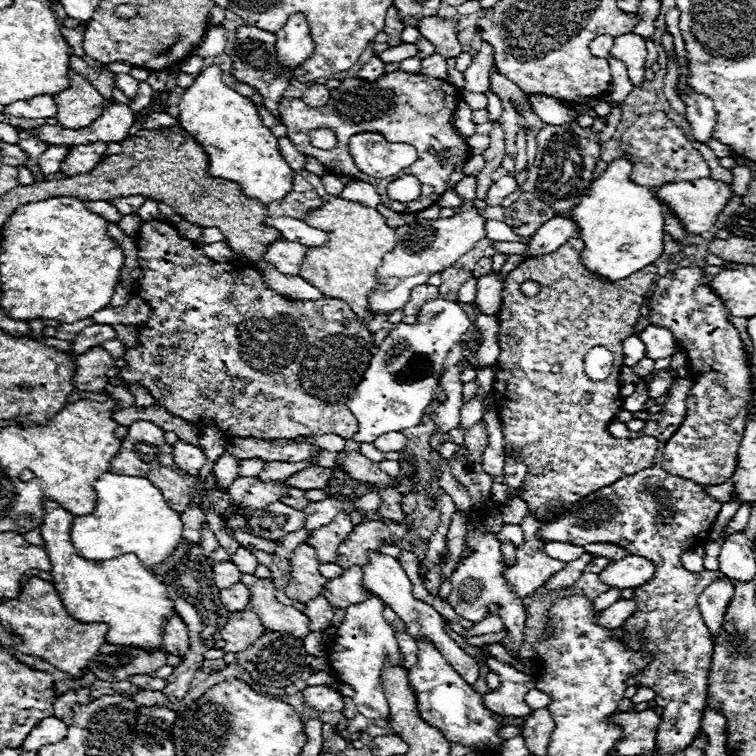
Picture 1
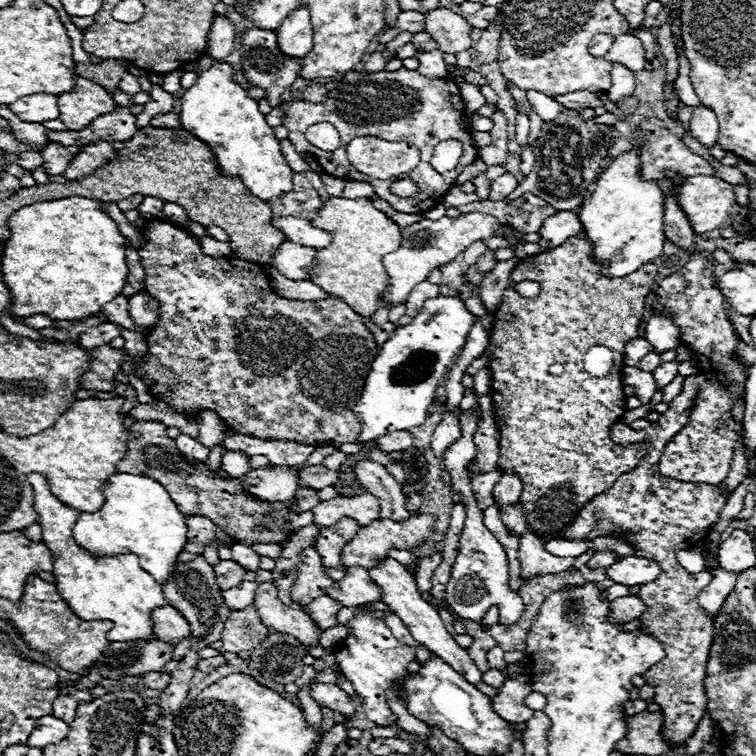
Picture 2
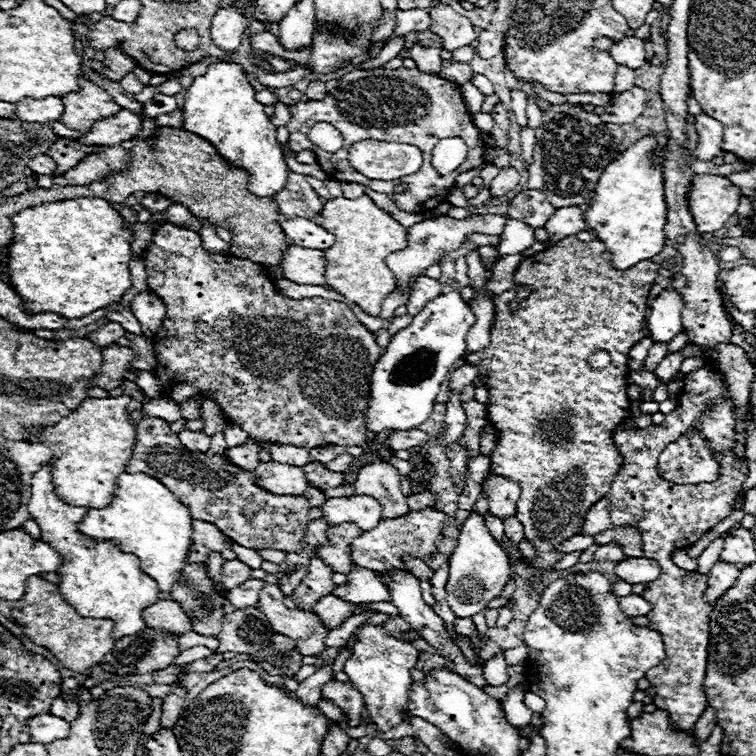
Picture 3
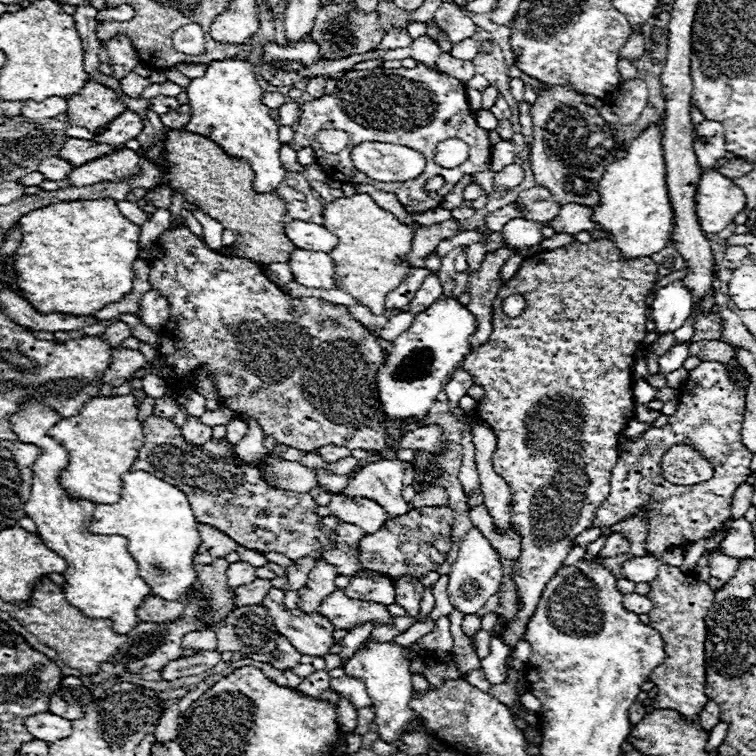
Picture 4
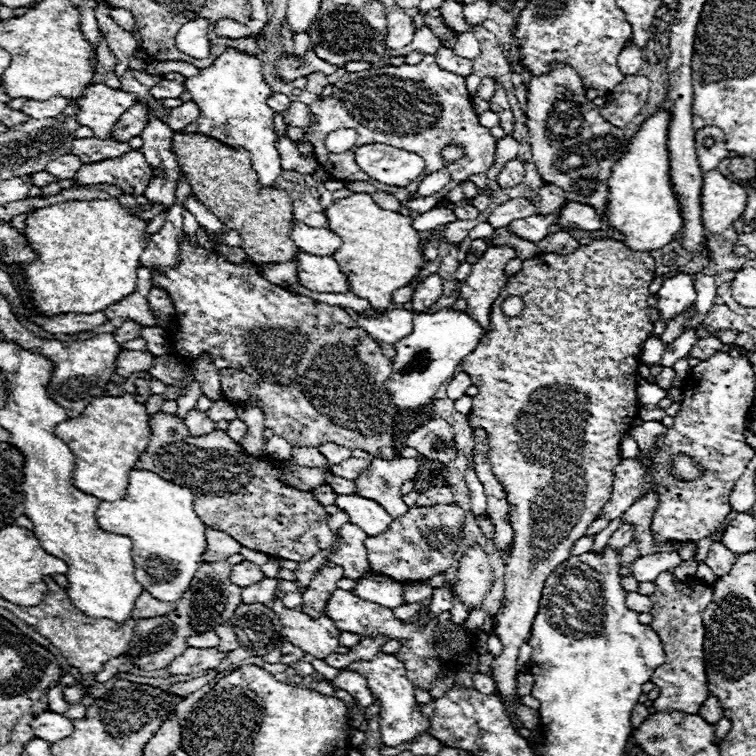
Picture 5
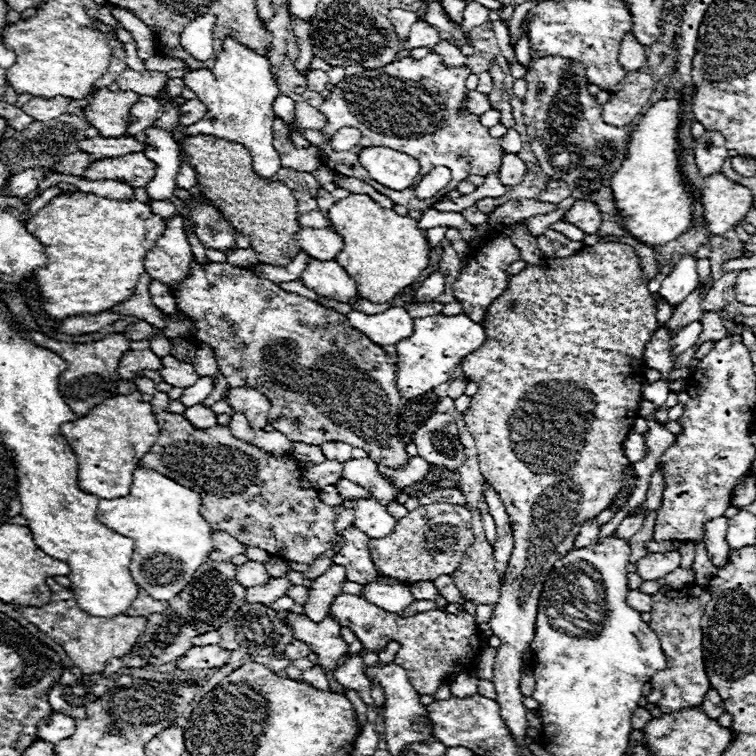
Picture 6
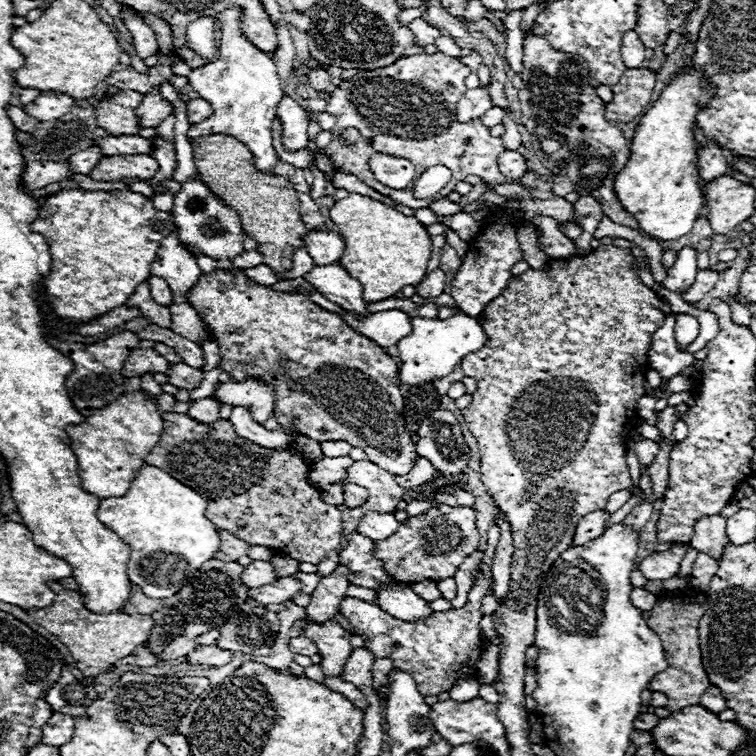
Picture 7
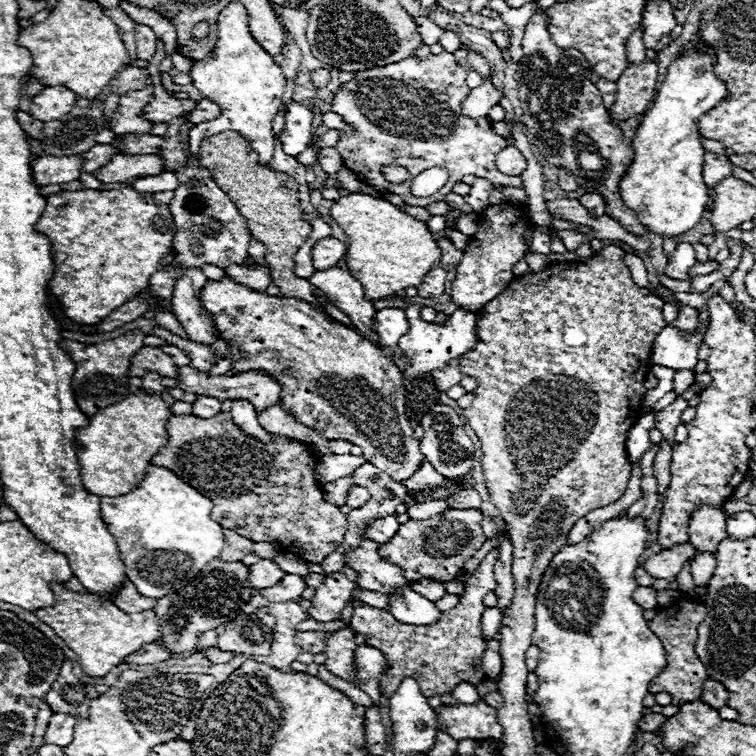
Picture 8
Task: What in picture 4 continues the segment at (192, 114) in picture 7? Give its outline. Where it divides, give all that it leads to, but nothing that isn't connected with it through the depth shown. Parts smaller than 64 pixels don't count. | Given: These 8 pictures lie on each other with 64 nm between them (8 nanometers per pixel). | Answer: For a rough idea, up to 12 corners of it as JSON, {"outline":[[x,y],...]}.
{"outline":[[178,106],[160,120],[170,130],[180,130],[190,120],[190,106]]}

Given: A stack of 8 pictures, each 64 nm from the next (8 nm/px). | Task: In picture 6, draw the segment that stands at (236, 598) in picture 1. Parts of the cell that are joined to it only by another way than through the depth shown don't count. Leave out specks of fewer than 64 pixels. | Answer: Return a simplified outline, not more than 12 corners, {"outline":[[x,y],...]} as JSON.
{"outline":[[272,578],[246,588],[246,602],[272,604],[292,586],[286,578]]}

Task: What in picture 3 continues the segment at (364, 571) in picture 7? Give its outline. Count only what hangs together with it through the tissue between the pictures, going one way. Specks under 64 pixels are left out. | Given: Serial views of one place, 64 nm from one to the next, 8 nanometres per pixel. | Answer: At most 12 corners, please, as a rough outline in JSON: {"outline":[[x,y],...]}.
{"outline":[[356,524],[326,530],[318,556],[334,572],[350,572],[348,546],[362,530]]}

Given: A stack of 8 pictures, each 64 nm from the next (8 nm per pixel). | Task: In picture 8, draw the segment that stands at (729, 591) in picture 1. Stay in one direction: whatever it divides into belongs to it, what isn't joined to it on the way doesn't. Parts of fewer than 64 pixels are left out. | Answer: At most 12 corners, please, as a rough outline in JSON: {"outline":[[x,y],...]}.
{"outline":[[698,508],[688,542],[698,552],[716,554],[726,534],[722,510]]}

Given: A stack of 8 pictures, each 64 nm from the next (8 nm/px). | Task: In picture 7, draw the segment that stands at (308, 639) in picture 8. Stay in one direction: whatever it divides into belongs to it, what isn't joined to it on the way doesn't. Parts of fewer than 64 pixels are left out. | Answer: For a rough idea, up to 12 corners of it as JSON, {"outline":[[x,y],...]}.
{"outline":[[304,636],[290,640],[294,654],[312,656],[318,654],[316,644]]}

